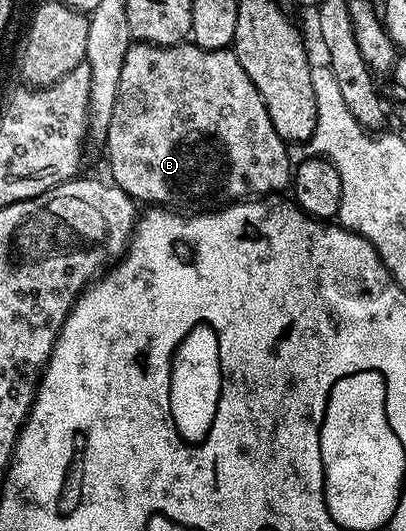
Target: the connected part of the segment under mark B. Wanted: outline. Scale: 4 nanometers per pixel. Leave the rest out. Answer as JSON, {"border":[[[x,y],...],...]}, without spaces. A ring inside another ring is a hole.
{"border":[[[193,41],[175,43],[171,47],[158,47],[152,43],[132,42],[129,53],[125,53],[125,65],[121,65],[121,85],[117,105],[113,105],[113,121],[109,121],[109,133],[105,144],[107,163],[111,166],[110,178],[114,186],[120,187],[126,195],[143,205],[158,205],[168,209],[182,209],[187,213],[199,213],[204,209],[218,209],[228,203],[237,203],[240,199],[262,197],[282,192],[283,186],[293,179],[293,158],[288,144],[273,129],[273,121],[269,121],[269,113],[265,113],[265,101],[261,101],[261,93],[257,93],[257,85],[249,81],[249,73],[241,69],[241,61],[237,61],[234,50],[214,51],[198,47]]]}

